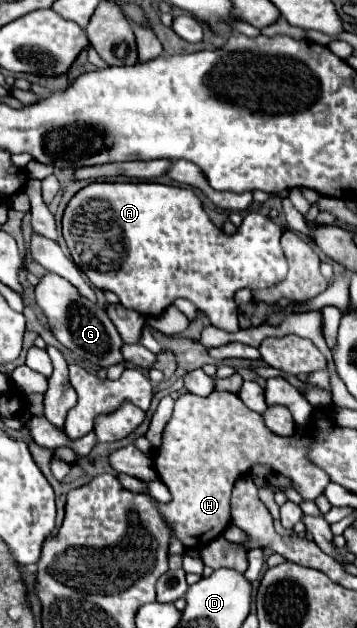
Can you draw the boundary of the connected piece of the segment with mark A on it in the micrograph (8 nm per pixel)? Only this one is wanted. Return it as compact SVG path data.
M90 183L88 187L84 187L82 191L78 191L72 201L68 203L66 211L64 211L64 219L62 219L62 231L64 231L64 239L68 243L68 249L72 253L74 263L88 275L90 283L102 291L112 291L120 297L120 303L128 309L134 309L142 315L160 315L168 305L172 305L176 299L188 299L192 301L208 319L214 327L224 329L228 333L236 333L238 327L238 319L236 319L236 303L234 303L234 295L238 289L266 289L272 285L278 285L288 271L288 263L284 257L284 251L280 247L280 237L282 237L282 227L278 223L274 223L270 217L262 215L262 213L248 213L240 225L240 229L232 235L224 233L222 229L218 229L210 217L206 215L206 211L202 209L202 201L196 197L196 193L190 187L172 187L172 185L160 185L160 183Z

